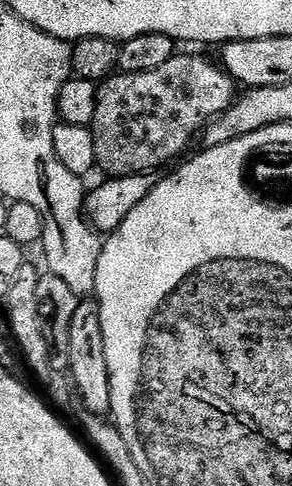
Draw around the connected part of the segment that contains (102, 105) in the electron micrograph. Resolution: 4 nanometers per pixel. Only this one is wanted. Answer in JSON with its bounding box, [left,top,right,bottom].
[91,53,239,177]

